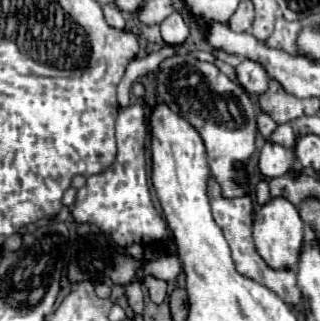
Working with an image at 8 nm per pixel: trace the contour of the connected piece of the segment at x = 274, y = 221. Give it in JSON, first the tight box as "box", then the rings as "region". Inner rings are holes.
{"box":[253,196,303,268],"region":[[[283,196],[271,198],[267,204],[257,206],[253,218],[253,240],[259,256],[271,268],[293,268],[299,260],[299,252],[303,246],[303,222],[299,218],[297,206],[293,206]]]}

